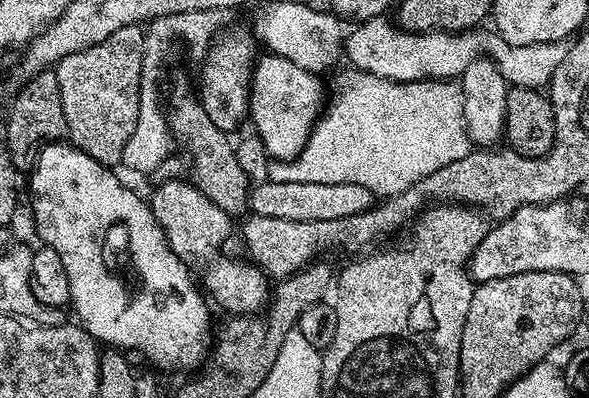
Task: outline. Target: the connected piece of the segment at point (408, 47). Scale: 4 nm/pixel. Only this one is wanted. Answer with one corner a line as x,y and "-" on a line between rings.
362,21
354,32
344,39
344,55
358,73
389,79
391,83
419,83
422,79
457,80
472,61
488,58
500,69
504,81
510,87
545,88
559,67
568,57
568,46
561,43
537,43
536,45
512,45
499,37
493,29
471,29
457,33
438,33
431,37
415,33
386,21

